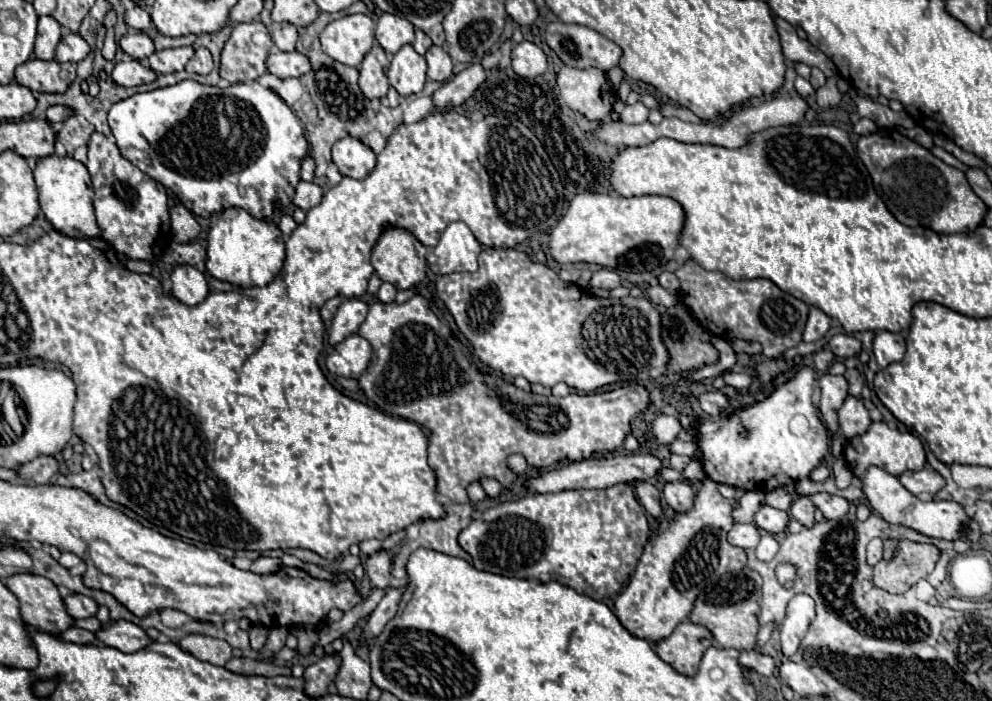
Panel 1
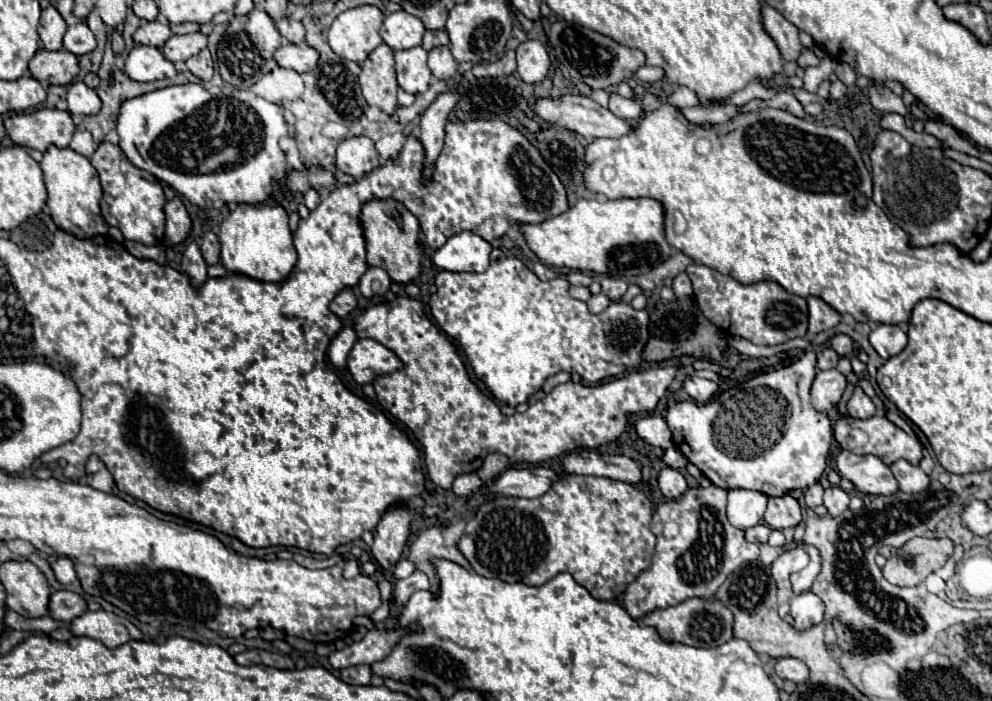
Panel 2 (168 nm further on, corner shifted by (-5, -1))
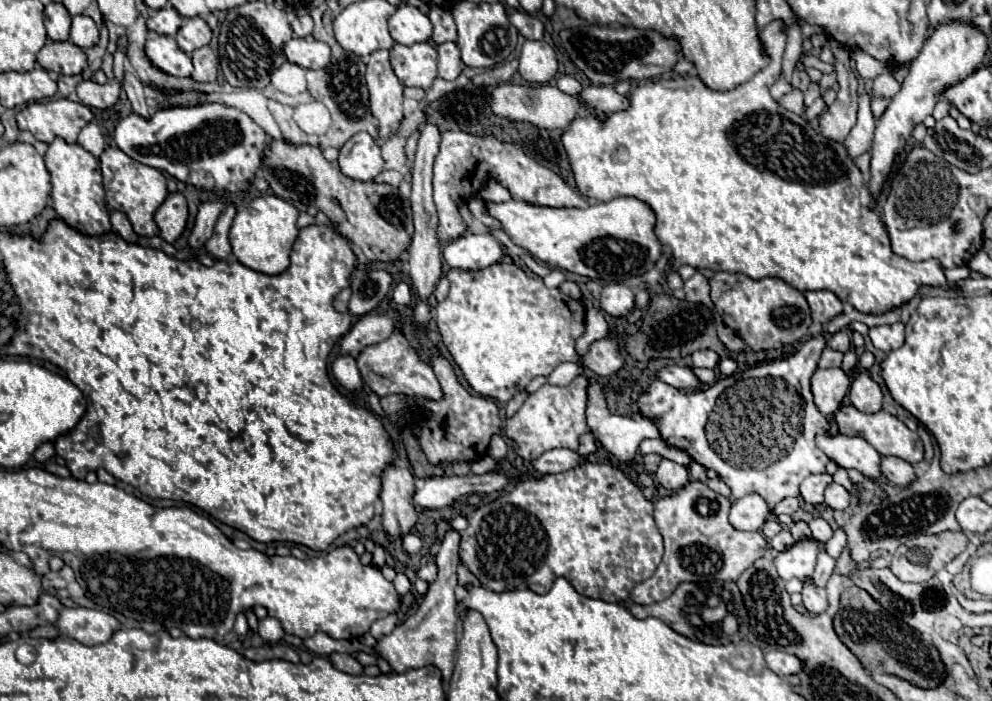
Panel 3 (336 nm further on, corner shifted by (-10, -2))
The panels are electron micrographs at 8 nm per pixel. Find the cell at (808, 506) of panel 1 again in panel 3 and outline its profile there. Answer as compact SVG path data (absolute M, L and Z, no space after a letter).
M811 474L801 482L801 496L809 504L823 502L823 490L833 482L829 474Z

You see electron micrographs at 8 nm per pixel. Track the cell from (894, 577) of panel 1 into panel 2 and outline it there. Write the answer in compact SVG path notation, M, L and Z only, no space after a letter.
M914 537L886 561L882 567L884 579L898 587L914 587L930 573L938 571L952 555L952 549L954 545L950 539Z

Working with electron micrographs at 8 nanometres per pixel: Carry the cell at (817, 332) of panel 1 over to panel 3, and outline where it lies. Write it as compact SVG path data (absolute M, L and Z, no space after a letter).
M817 290L817 292L805 292L805 298L811 308L813 322L827 322L829 318L835 318L843 312L841 300L829 292L829 290Z

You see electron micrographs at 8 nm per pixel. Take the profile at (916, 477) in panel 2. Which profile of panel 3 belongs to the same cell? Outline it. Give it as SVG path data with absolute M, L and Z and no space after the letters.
M881 456L881 474L897 486L909 486L917 478L913 466L897 456Z

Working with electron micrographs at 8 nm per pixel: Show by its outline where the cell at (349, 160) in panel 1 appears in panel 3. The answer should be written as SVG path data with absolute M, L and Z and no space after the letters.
M367 132L351 136L339 152L339 168L345 176L369 182L383 172L381 150Z

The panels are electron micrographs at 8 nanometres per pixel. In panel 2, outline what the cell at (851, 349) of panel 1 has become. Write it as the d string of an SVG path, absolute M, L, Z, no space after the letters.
M834 335L830 345L840 357L850 357L854 353L854 341L848 335Z

